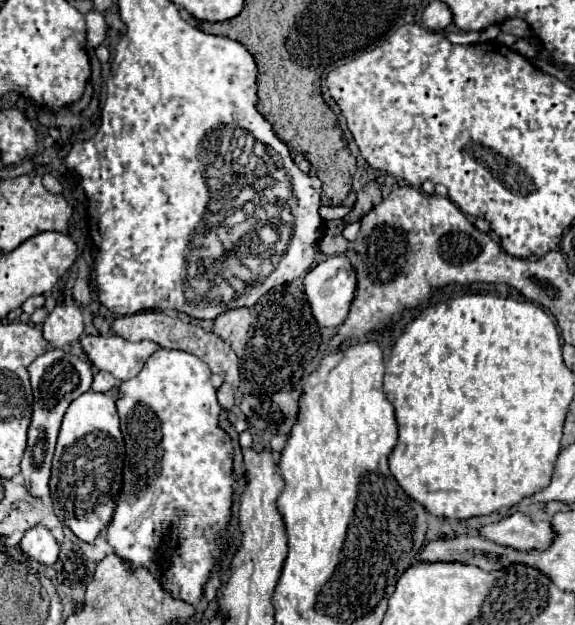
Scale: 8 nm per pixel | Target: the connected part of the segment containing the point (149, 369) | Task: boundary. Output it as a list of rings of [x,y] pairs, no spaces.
[[[158,349],[148,357],[142,371],[120,383],[120,395],[116,401],[120,415],[120,429],[126,441],[124,459],[124,491],[116,499],[116,515],[112,527],[108,527],[108,543],[116,555],[134,565],[156,569],[156,549],[170,531],[178,537],[178,549],[170,557],[170,567],[162,581],[176,599],[196,605],[202,595],[202,587],[208,581],[210,569],[216,557],[222,557],[226,545],[226,523],[232,507],[232,443],[226,431],[218,427],[220,405],[216,391],[210,383],[210,369],[196,355],[186,351]]]

